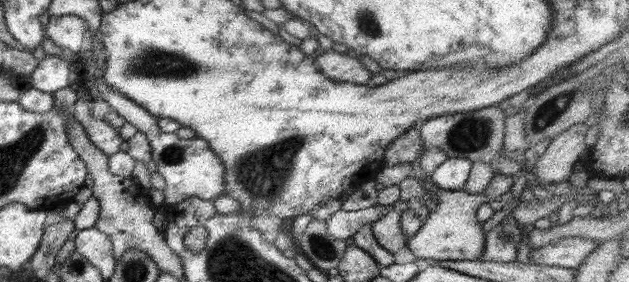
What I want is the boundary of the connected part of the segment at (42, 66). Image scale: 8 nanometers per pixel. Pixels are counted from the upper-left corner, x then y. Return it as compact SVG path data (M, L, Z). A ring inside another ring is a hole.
M45 55L38 61L36 68L31 72L26 87L39 89L43 93L53 93L57 89L69 87L73 84L72 70L69 65L59 59L57 55Z

